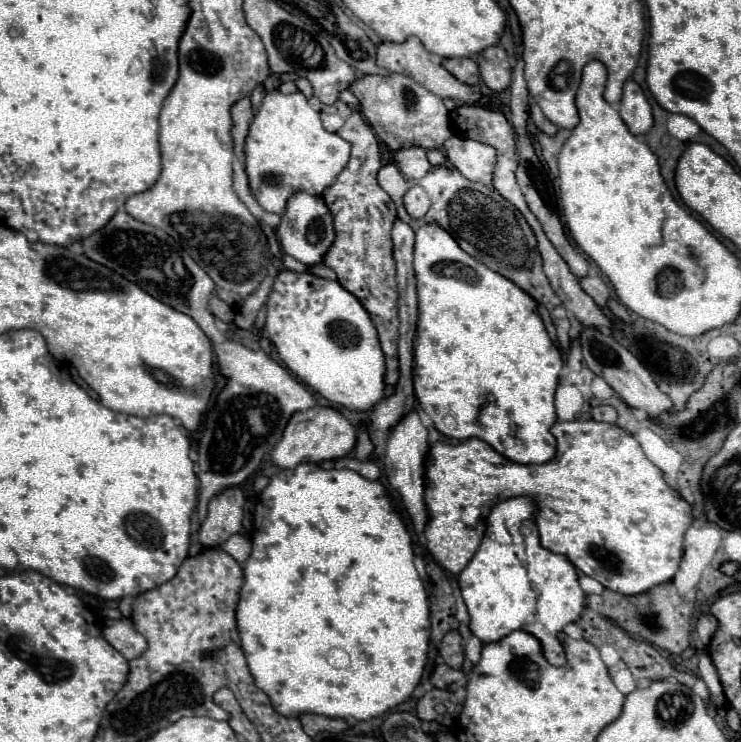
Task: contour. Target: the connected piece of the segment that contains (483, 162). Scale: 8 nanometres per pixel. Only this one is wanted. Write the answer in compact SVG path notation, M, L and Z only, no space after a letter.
M452 135L446 145L448 161L470 181L482 181L492 185L492 171L496 165L496 149L480 141Z

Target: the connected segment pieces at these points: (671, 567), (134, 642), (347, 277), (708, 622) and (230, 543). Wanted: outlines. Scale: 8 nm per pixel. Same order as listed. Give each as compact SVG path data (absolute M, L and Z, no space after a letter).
M576 419L576 421L558 421L554 427L552 427L552 433L554 437L558 437L558 451L556 451L556 457L548 463L542 463L542 465L520 465L520 463L514 463L510 459L506 459L504 455L500 455L492 445L480 441L480 439L466 439L462 441L460 445L450 445L450 443L436 443L432 445L430 449L430 483L426 485L426 507L428 507L428 523L426 523L426 529L424 529L424 535L428 539L428 551L434 555L434 559L438 563L442 563L450 573L460 573L468 561L474 557L476 549L480 544L481 539L486 533L486 517L490 515L490 509L496 505L496 501L502 501L502 499L510 499L510 497L522 497L522 495L530 495L534 497L536 505L538 505L538 513L536 513L536 521L540 523L540 541L542 541L542 547L554 551L554 553L560 553L560 555L566 555L578 571L582 571L584 575L588 577L594 577L596 581L600 581L606 589L612 589L612 591L618 591L622 595L638 595L638 593L644 593L648 591L650 587L654 585L660 585L660 583L668 583L672 581L672 577L676 575L678 571L678 565L680 565L680 559L682 559L682 537L686 533L686 529L690 527L692 523L692 507L686 499L682 499L678 495L676 489L672 489L662 471L652 463L648 461L648 457L644 455L640 443L630 435L626 433L624 429L620 429L618 425L610 425L610 423L600 423L600 421L594 421L594 419Z
M130 619L112 621L110 625L104 627L102 633L104 633L104 639L116 651L120 651L128 661L140 657L144 653L144 649L146 649L146 639L134 629Z
M354 111L346 119L338 135L352 143L352 155L344 171L338 175L336 183L322 193L324 203L334 215L334 229L336 229L336 241L332 243L332 247L324 257L324 265L336 271L338 283L346 287L352 295L356 295L358 301L370 313L380 337L382 351L386 355L386 383L396 385L398 349L394 345L394 331L398 343L398 285L394 277L396 267L392 259L391 239L392 223L397 218L396 207L390 197L378 187L376 173L382 165L382 155L380 155L378 139L372 133L372 127L364 121L364 117L358 111Z
M702 613L702 615L698 617L696 631L698 631L698 637L700 637L700 641L702 641L704 645L710 643L710 637L716 633L716 629L718 629L718 621L716 621L714 615L710 615L710 613Z
M242 534L231 536L220 547L236 559L238 563L244 563L248 559L248 555L250 555L250 539Z

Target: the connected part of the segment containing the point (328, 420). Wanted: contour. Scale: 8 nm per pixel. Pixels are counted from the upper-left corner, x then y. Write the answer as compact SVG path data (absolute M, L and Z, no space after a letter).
M314 407L300 413L294 413L284 429L282 439L276 443L272 451L272 463L282 469L294 469L298 463L310 461L320 463L328 459L338 459L348 455L356 445L356 429L348 423L348 419L332 407Z

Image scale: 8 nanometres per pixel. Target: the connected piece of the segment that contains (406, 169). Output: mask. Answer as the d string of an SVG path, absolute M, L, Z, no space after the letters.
M414 145L410 149L400 149L398 153L394 153L394 161L406 179L420 179L432 169L426 159L426 151Z

